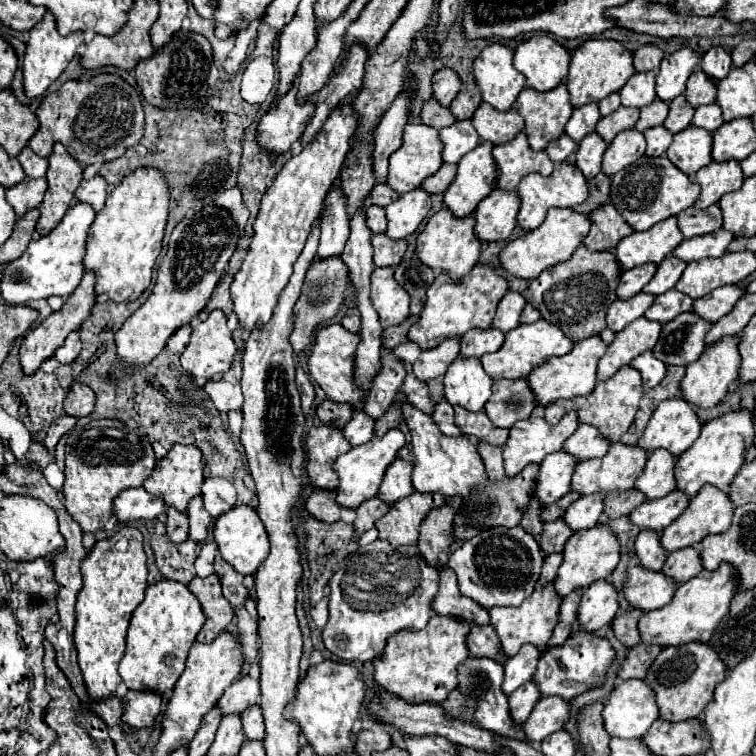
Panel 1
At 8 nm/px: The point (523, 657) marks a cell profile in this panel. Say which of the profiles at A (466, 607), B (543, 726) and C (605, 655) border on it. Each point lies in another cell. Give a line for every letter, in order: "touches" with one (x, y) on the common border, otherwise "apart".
A: apart
B: apart
C: touches (537, 664)

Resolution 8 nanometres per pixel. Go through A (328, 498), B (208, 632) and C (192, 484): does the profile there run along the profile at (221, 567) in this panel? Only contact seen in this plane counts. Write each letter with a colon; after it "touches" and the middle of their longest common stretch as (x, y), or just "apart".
A: apart
B: touches (222, 591)
C: apart

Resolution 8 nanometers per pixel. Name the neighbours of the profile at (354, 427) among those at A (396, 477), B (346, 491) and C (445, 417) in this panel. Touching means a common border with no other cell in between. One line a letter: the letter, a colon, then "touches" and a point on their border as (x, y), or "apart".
A: apart
B: touches (364, 442)
C: apart

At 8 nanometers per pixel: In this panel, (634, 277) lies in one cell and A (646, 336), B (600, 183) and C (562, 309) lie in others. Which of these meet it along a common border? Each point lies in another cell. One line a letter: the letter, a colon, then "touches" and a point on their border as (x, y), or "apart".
A: apart
B: apart
C: touches (618, 283)

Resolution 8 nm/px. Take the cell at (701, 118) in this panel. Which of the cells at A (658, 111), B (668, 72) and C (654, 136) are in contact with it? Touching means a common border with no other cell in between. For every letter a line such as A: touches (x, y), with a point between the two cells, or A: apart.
A: apart
B: apart
C: apart

